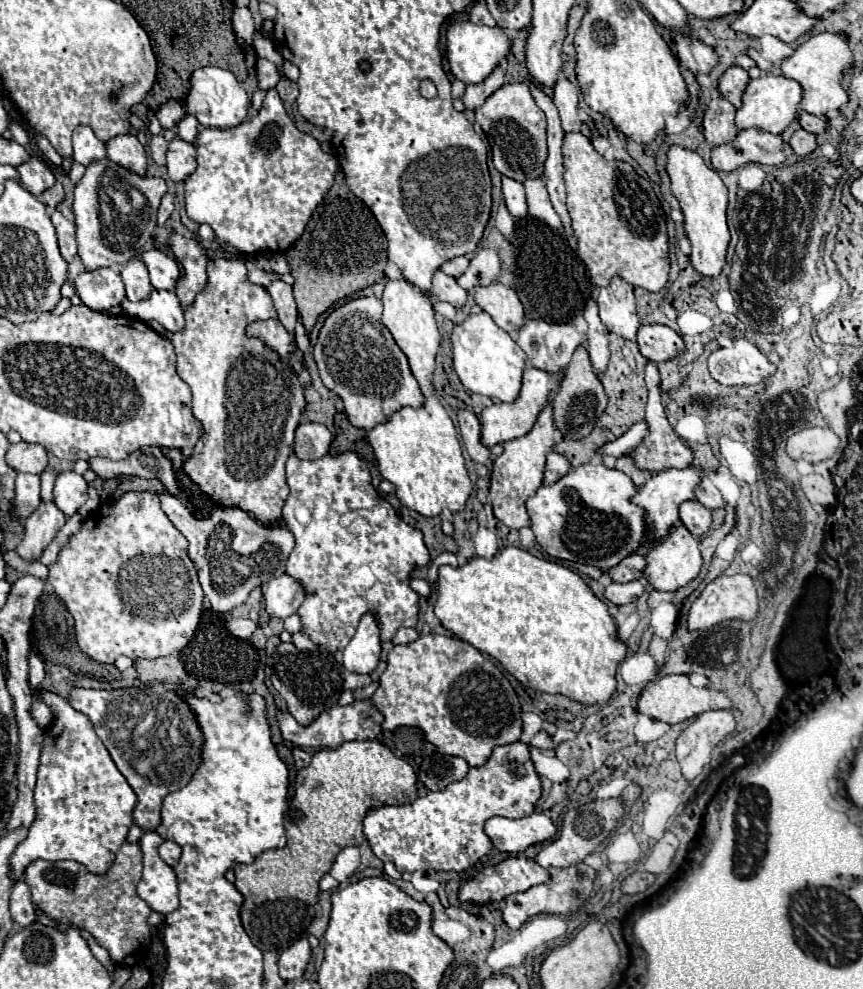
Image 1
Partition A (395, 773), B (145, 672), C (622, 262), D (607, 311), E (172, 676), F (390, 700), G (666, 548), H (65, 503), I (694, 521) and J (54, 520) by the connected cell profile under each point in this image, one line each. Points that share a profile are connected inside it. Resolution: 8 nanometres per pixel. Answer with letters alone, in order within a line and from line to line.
A
B E
C
D
F
G
H
I
J

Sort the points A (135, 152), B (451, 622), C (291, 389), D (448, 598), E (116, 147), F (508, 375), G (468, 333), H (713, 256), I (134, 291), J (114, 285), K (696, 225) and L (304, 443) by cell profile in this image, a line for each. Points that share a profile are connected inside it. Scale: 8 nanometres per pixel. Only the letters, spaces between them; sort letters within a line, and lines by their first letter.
A E
B D
C
F G
H K
I
J
L

